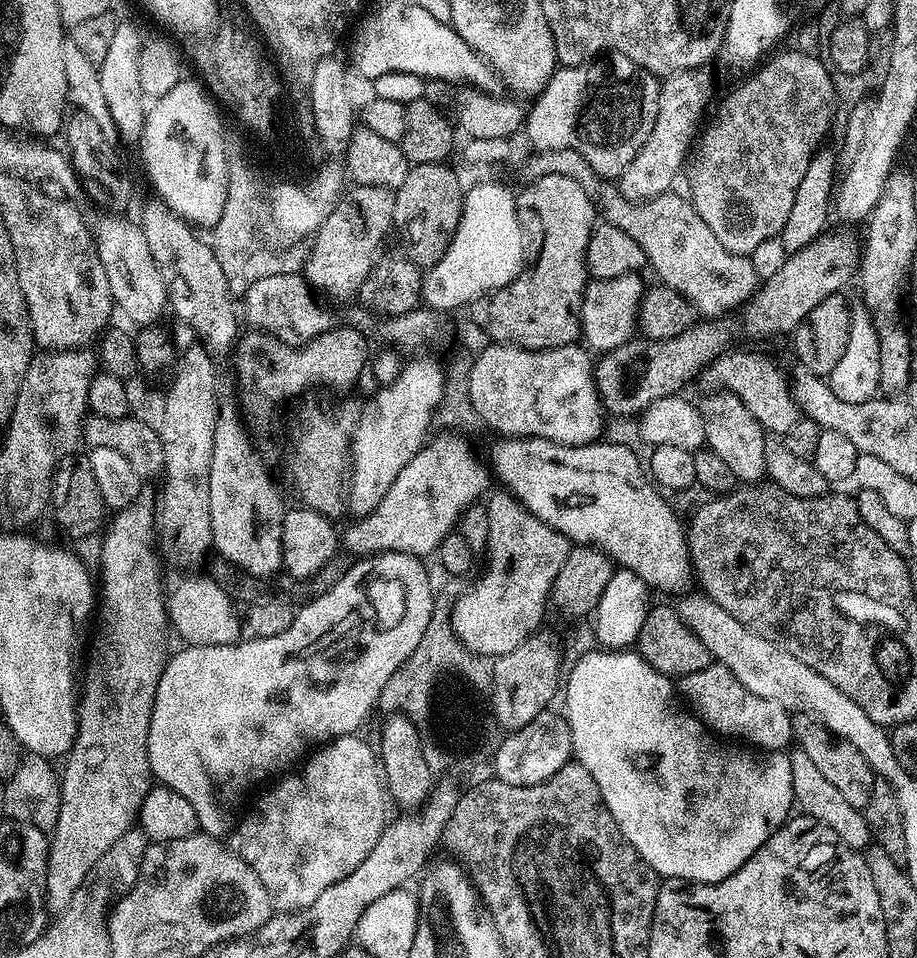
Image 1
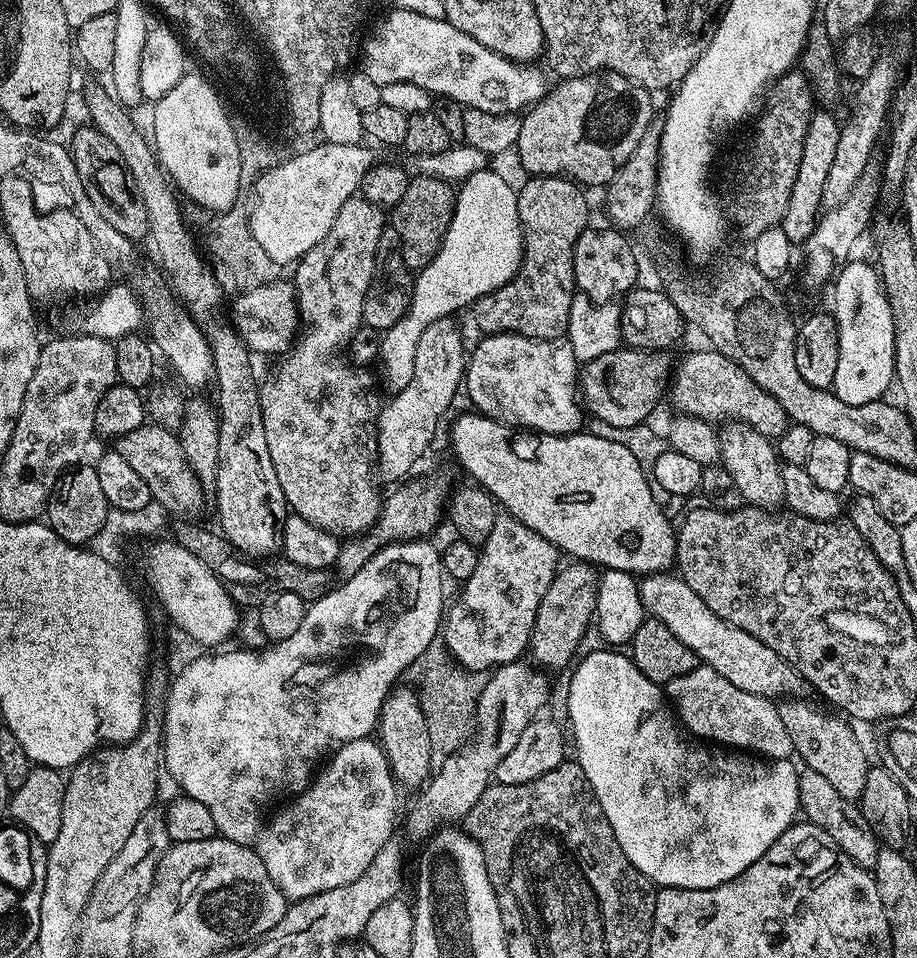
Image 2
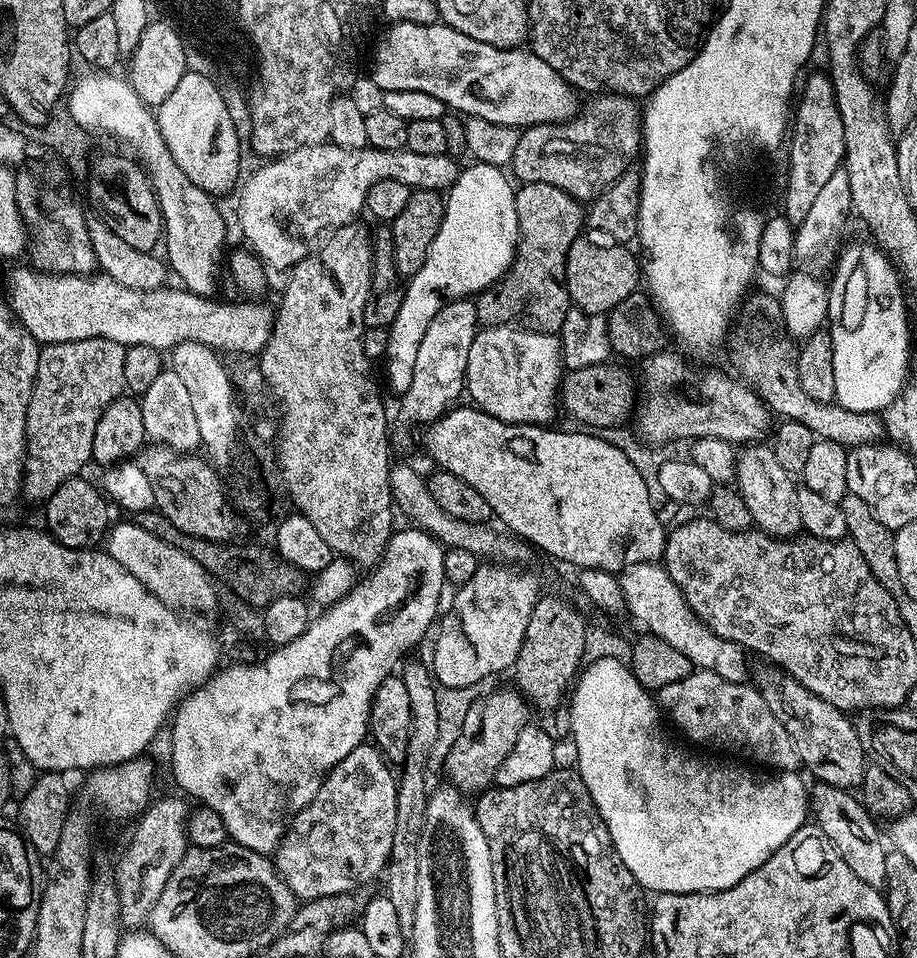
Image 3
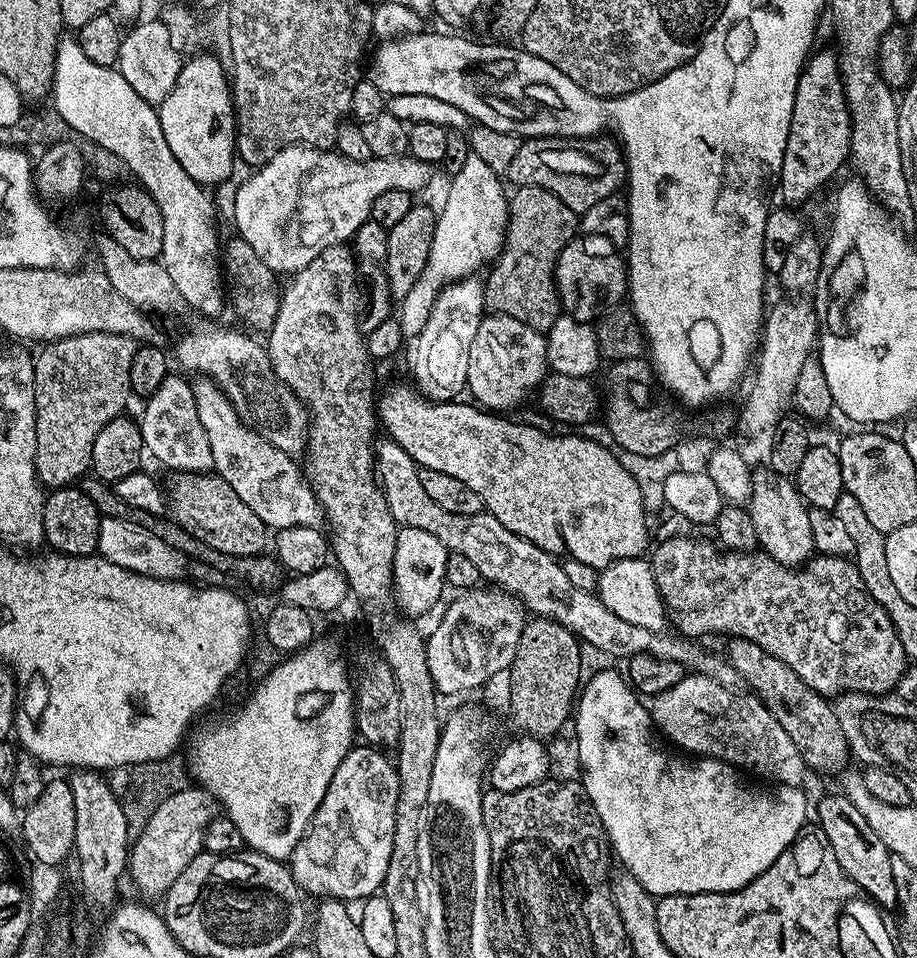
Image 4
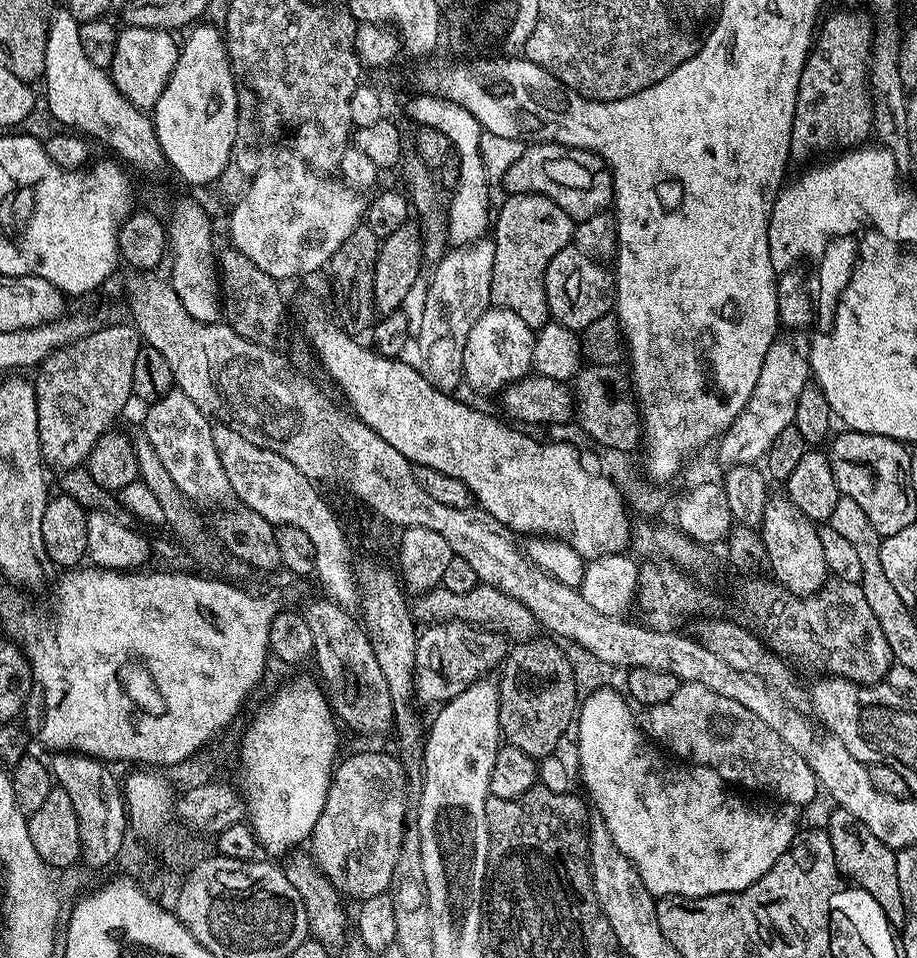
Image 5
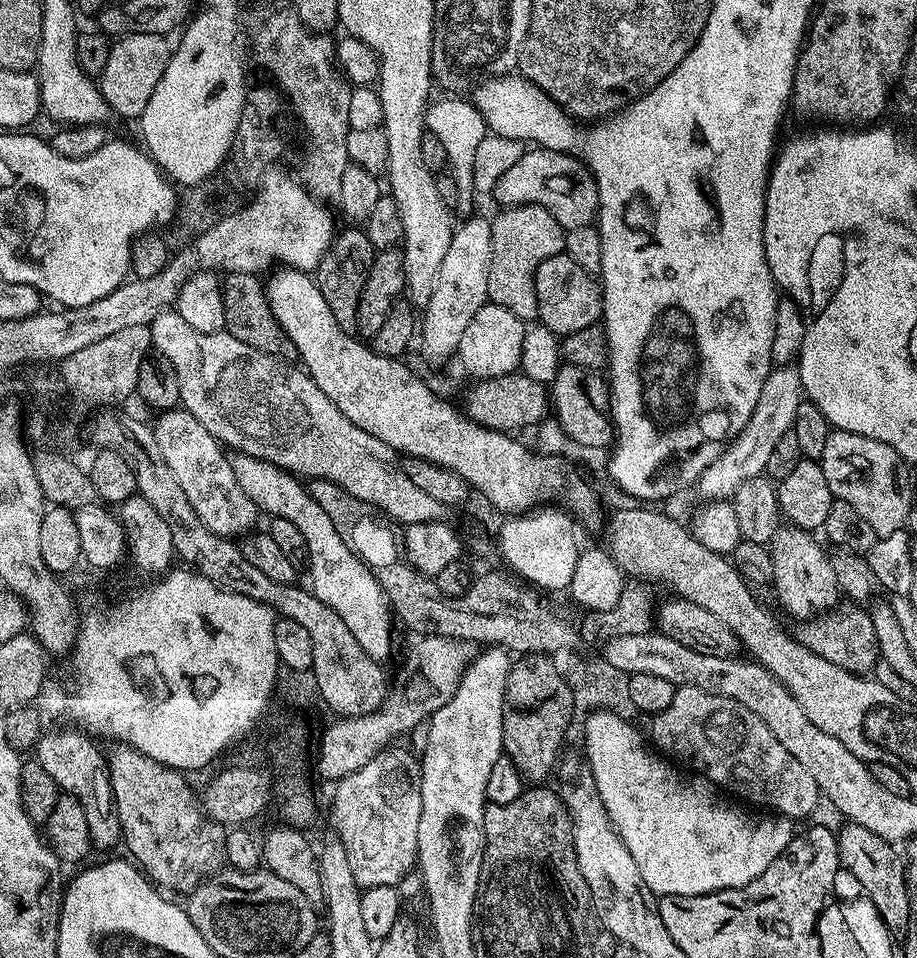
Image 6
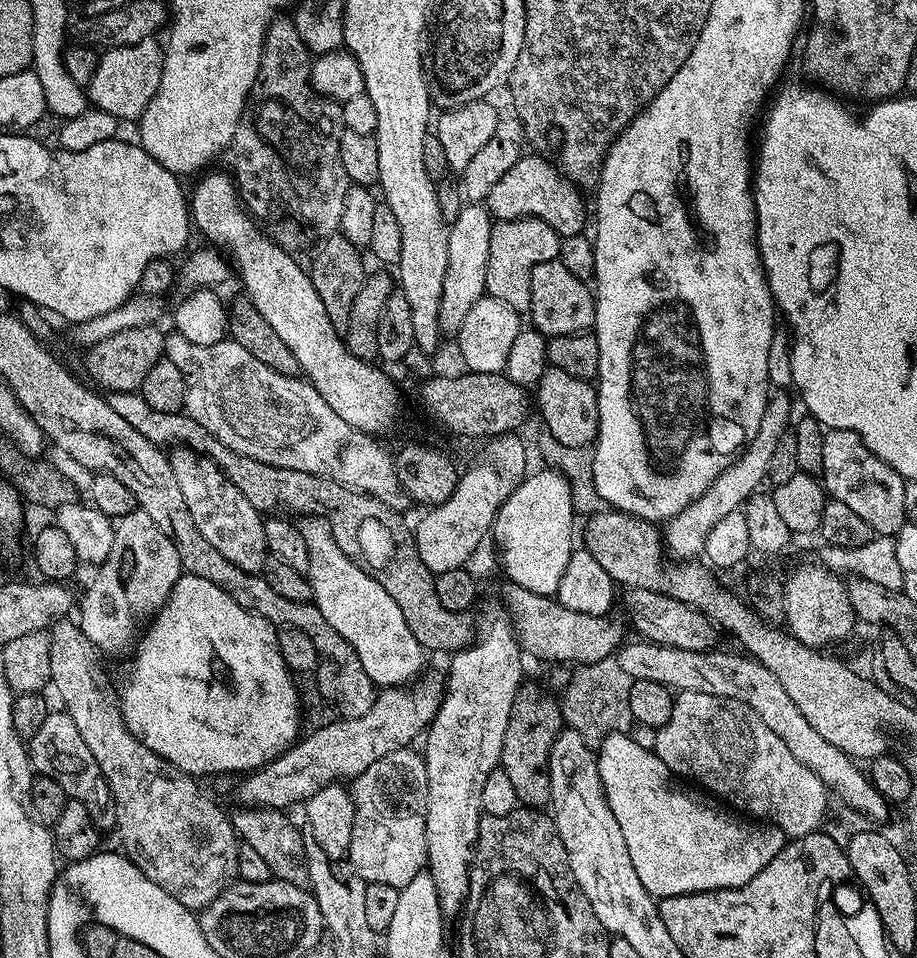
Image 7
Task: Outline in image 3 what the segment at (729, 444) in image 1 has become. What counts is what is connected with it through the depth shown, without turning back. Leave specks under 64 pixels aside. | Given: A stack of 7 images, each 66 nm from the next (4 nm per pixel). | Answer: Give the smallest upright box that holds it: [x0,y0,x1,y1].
[734,442,802,538]

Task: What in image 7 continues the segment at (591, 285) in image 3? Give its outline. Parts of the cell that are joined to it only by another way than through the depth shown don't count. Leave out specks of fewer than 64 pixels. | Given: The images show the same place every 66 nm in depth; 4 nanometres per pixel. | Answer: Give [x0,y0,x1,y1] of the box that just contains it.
[527,258,596,337]

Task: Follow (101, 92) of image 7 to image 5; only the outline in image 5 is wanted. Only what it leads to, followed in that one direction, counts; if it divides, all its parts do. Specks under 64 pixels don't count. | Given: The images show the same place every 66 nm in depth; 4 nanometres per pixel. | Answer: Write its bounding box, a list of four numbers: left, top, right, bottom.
[111,27,181,110]

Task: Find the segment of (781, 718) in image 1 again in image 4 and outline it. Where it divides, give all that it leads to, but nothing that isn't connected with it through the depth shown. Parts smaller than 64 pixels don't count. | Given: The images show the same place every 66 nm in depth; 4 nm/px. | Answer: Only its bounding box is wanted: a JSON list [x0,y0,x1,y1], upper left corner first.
[651,674,806,786]

